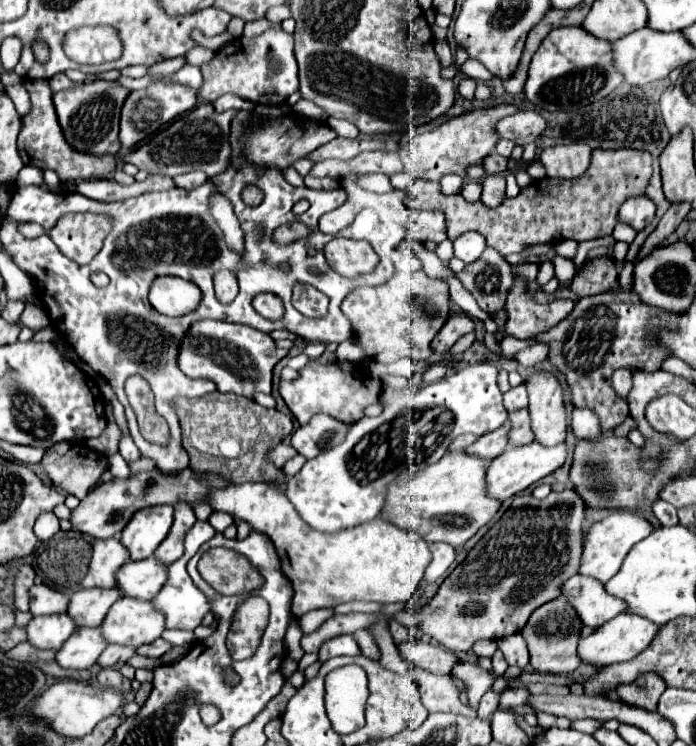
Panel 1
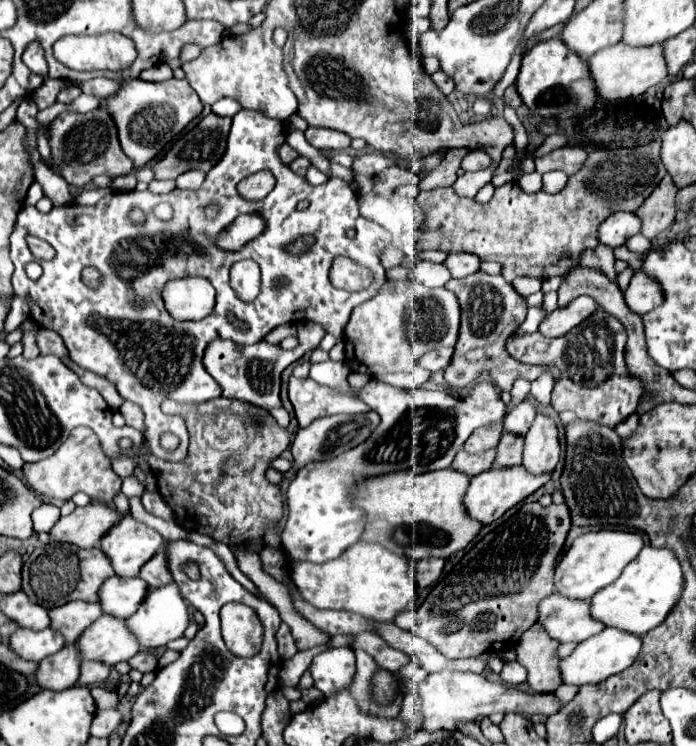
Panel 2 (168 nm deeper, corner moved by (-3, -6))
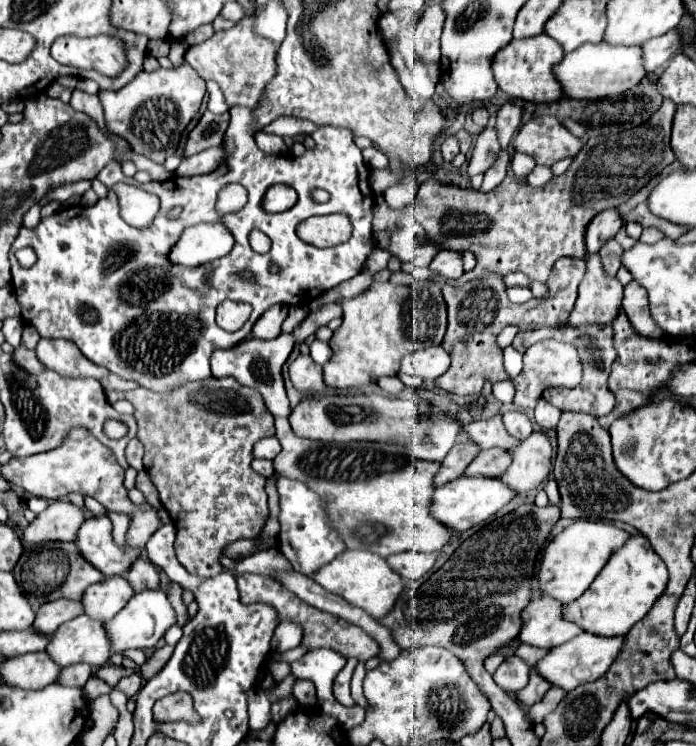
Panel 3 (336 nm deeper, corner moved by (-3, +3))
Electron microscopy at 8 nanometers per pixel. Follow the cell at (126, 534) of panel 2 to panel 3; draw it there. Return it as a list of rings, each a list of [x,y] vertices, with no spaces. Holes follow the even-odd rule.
[[[93,517],[79,527],[79,535],[73,541],[87,563],[99,569],[105,577],[121,575],[141,555],[131,547],[117,547],[111,537],[111,521],[107,517]]]

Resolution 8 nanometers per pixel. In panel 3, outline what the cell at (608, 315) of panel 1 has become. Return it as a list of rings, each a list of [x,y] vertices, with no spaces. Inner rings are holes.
[[[581,325],[581,327],[563,327],[563,329],[545,327],[545,329],[535,329],[535,331],[519,331],[513,339],[513,347],[519,353],[525,353],[529,345],[537,343],[537,339],[559,339],[563,343],[573,343],[585,363],[585,377],[583,377],[581,385],[573,387],[573,389],[547,389],[547,391],[543,391],[543,397],[561,411],[579,411],[579,413],[589,413],[589,415],[601,417],[601,415],[607,415],[611,411],[611,407],[615,405],[615,397],[607,389],[609,367],[615,359],[611,335],[613,335],[611,325]]]

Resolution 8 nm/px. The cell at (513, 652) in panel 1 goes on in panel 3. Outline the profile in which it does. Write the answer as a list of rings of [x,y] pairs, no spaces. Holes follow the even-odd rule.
[[[511,655],[505,659],[505,663],[499,665],[499,669],[493,673],[495,683],[505,689],[507,693],[517,693],[523,689],[529,681],[529,665],[521,661],[519,657]]]

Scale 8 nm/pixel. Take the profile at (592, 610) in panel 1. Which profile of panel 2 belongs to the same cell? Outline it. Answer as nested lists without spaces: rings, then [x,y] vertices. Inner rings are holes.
[[[559,592],[541,600],[539,622],[559,642],[583,642],[605,628],[601,620],[591,616],[589,600],[571,600]]]

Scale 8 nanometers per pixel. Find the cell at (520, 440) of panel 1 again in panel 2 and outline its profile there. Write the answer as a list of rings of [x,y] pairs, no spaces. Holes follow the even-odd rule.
[[[503,432],[499,446],[497,446],[497,458],[495,466],[517,466],[523,460],[523,436],[513,436],[511,432]]]

